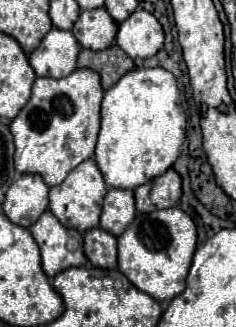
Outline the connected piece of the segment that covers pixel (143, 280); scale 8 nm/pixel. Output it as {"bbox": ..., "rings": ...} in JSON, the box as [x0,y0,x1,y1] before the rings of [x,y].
{"bbox":[118,207,196,301],"rings":[[[178,207],[138,213],[132,225],[118,237],[120,271],[150,297],[170,301],[186,287],[186,275],[196,251],[196,225]]]}

